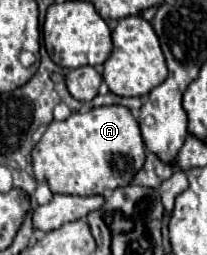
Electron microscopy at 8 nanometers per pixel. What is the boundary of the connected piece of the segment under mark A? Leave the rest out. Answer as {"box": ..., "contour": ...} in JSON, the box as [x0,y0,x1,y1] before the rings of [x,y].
{"box":[31,105,145,197],"contour":[[[105,105],[105,107],[95,107],[87,113],[73,113],[65,121],[51,121],[31,155],[33,155],[35,179],[47,183],[53,193],[89,197],[89,195],[103,195],[109,189],[113,191],[117,187],[127,187],[133,175],[145,163],[145,143],[141,137],[139,123],[135,121],[135,117],[127,107]]]}

